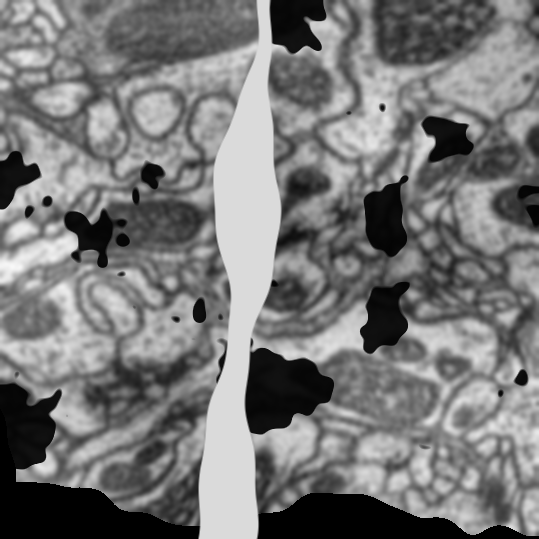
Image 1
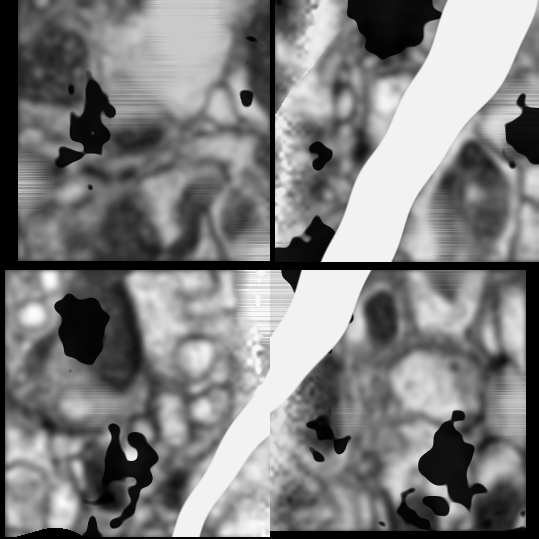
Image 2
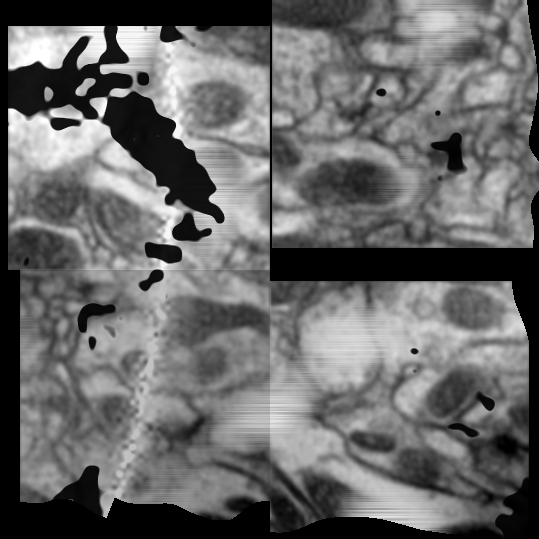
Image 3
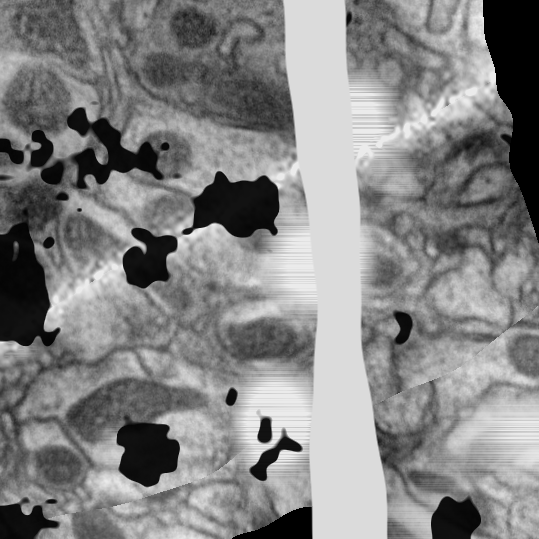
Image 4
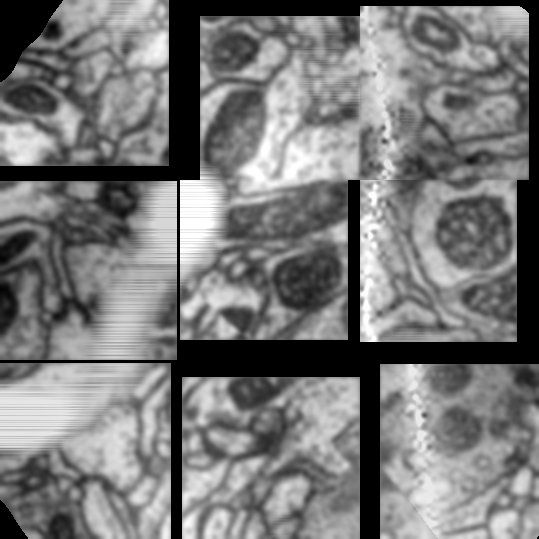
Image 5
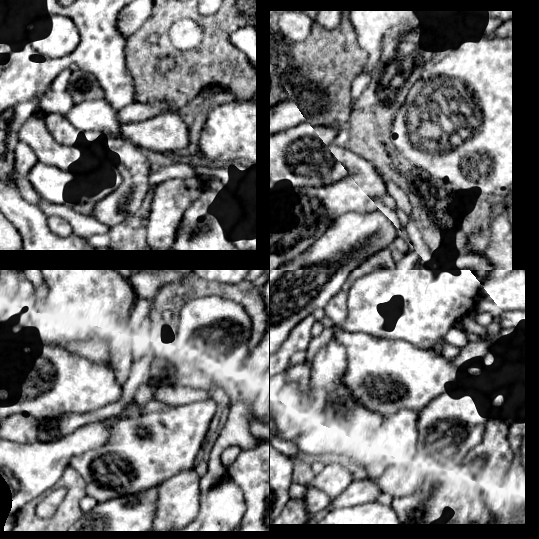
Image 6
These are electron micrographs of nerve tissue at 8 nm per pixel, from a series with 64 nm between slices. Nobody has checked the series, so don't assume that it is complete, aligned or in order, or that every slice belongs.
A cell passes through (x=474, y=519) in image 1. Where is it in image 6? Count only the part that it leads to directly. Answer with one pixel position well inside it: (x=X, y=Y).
(x=448, y=499)

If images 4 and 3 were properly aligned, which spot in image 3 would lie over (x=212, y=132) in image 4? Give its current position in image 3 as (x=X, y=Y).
(x=261, y=82)

